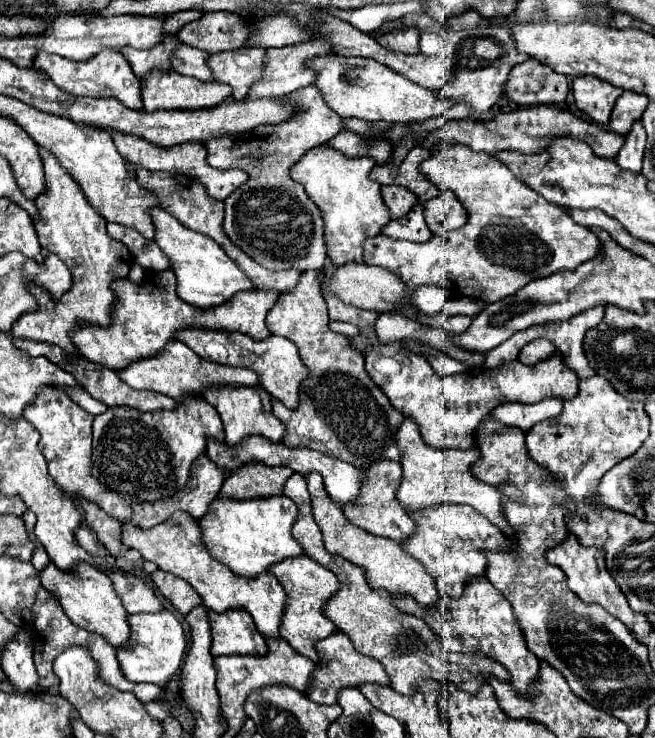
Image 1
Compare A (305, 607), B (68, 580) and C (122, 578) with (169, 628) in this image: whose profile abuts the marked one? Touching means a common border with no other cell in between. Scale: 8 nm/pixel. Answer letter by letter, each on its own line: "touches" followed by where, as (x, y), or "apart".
A: apart
B: touches (129, 633)
C: touches (145, 612)

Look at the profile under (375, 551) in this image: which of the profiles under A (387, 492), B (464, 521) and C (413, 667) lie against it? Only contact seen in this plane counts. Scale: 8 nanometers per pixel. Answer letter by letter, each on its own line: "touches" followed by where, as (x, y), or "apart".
A: touches (367, 530)
B: touches (422, 566)
C: touches (334, 553)

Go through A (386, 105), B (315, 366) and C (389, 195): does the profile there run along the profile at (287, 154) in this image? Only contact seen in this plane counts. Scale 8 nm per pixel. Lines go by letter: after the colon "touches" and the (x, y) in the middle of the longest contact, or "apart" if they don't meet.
A: touches (325, 102)
B: touches (309, 270)
C: apart

